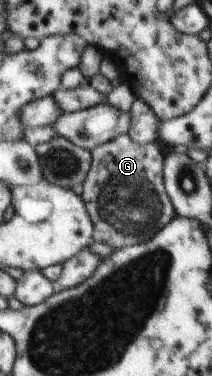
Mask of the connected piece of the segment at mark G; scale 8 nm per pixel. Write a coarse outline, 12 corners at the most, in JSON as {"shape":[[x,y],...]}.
{"shape":[[157,142],[91,150],[94,242],[147,242],[176,217]]}

